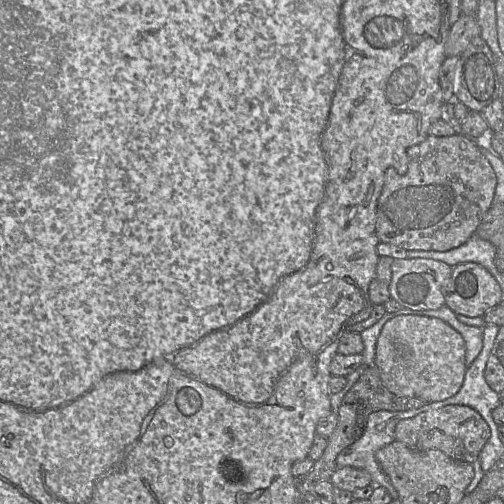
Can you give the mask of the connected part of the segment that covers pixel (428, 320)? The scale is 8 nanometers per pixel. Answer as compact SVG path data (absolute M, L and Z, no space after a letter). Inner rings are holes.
M414 314L387 321L377 339L374 364L383 385L396 395L420 398L428 403L454 396L466 372L466 346L460 333L441 319Z

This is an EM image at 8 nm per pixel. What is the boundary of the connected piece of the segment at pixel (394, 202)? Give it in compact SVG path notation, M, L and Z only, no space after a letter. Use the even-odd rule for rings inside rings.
M457 131L453 135L430 135L407 149L408 171L400 175L393 167L385 172L384 185L376 208L376 236L381 243L405 250L446 252L464 244L484 215L494 204L496 175L483 150L469 136Z

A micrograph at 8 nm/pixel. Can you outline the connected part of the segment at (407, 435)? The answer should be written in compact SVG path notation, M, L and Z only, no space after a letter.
M447 405L431 409L414 417L400 420L395 427L395 440L415 451L437 449L455 460L469 463L479 458L480 452L491 435L490 427L483 417L466 405Z

